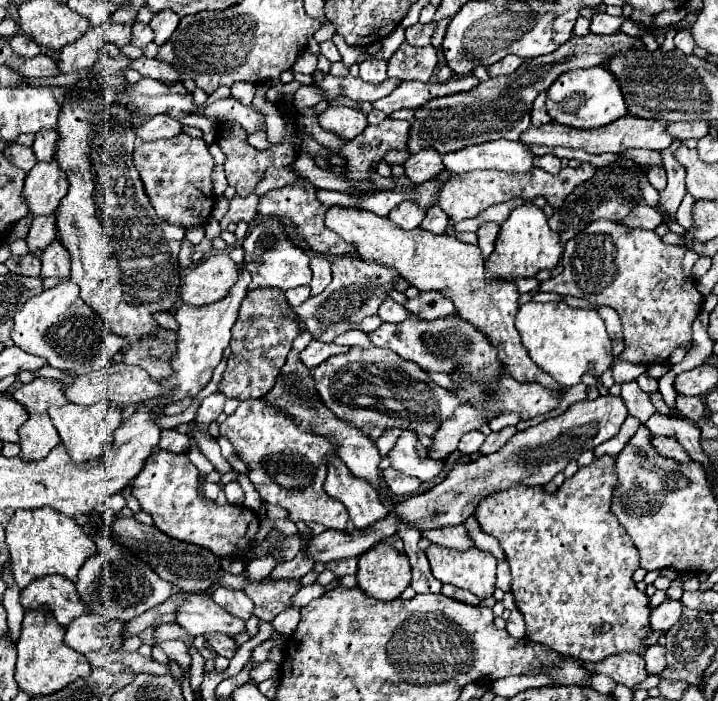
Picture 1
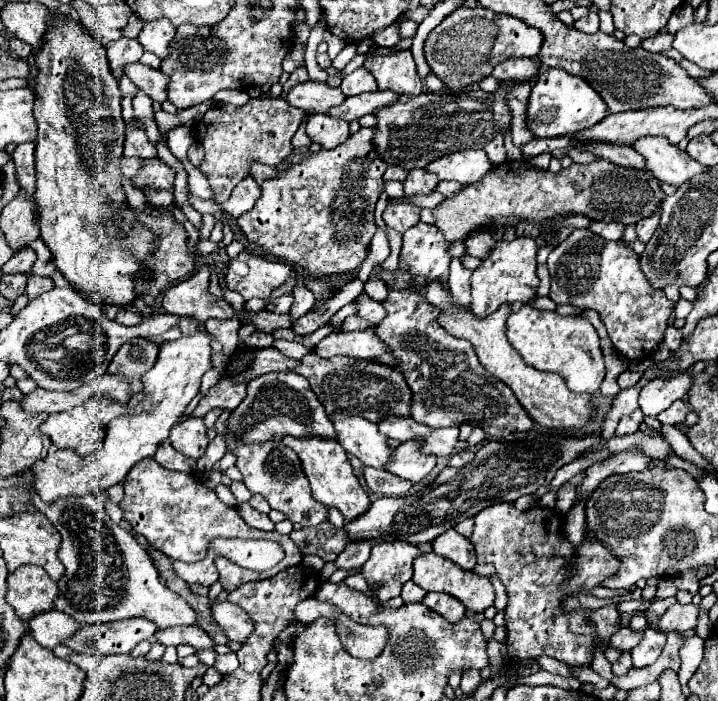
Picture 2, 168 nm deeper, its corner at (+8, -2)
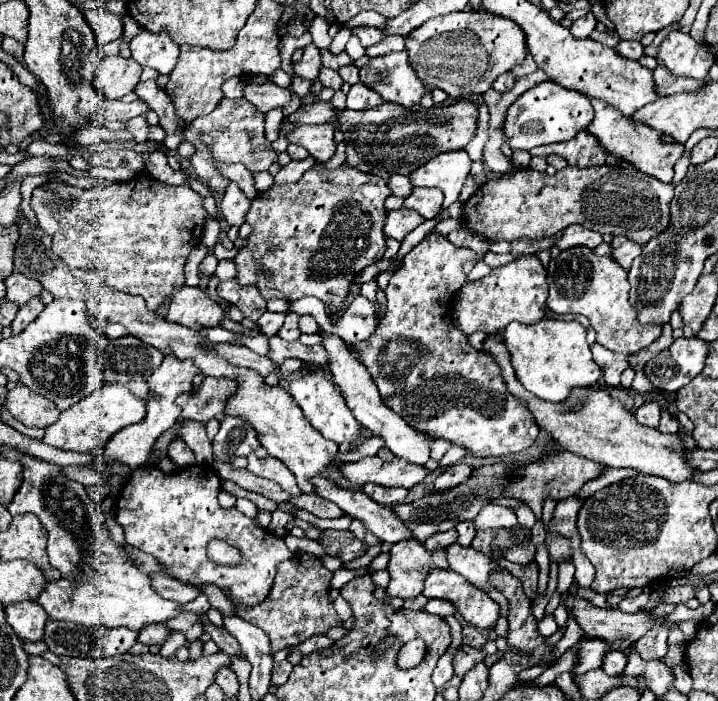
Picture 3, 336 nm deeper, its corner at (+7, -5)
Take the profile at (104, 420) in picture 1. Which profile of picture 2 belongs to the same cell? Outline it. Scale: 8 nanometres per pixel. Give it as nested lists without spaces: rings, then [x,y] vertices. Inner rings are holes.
[[[96,394],[88,400],[88,404],[76,406],[72,410],[60,412],[60,414],[50,414],[42,424],[40,424],[40,432],[44,432],[46,436],[50,436],[50,440],[58,446],[58,448],[72,448],[74,452],[78,452],[78,456],[88,456],[92,452],[96,452],[96,448],[102,446],[104,442],[104,432],[110,420],[114,420],[116,416],[120,416],[122,412],[126,412],[126,404],[118,404],[112,398],[104,396],[104,394]]]

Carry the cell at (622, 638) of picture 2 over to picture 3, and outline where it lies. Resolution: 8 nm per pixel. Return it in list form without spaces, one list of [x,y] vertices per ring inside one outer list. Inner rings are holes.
[[[585,639],[583,643],[577,645],[577,663],[571,669],[573,675],[583,675],[585,671],[591,669],[599,669],[601,667],[601,659],[603,655],[609,651],[611,647],[605,641],[599,639]]]

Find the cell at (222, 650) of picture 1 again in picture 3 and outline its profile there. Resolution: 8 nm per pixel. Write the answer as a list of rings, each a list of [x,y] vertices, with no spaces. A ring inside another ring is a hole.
[[[153,623],[153,627],[143,627],[139,631],[139,641],[143,645],[163,645],[167,635],[169,635],[169,629],[165,625]]]

